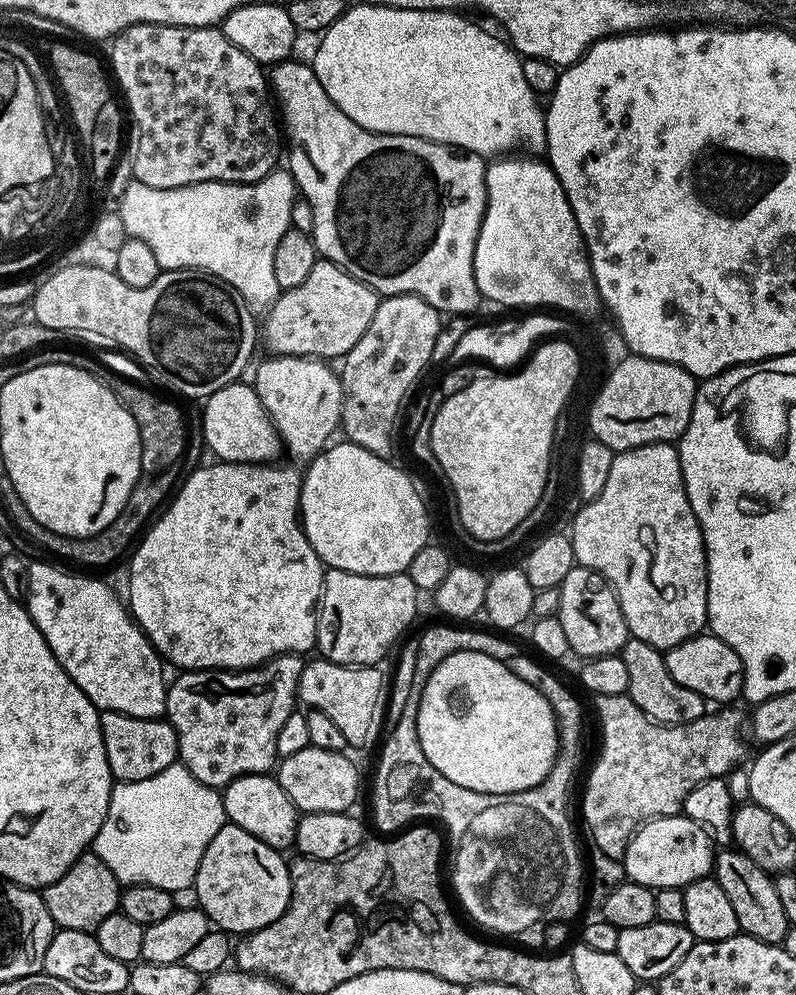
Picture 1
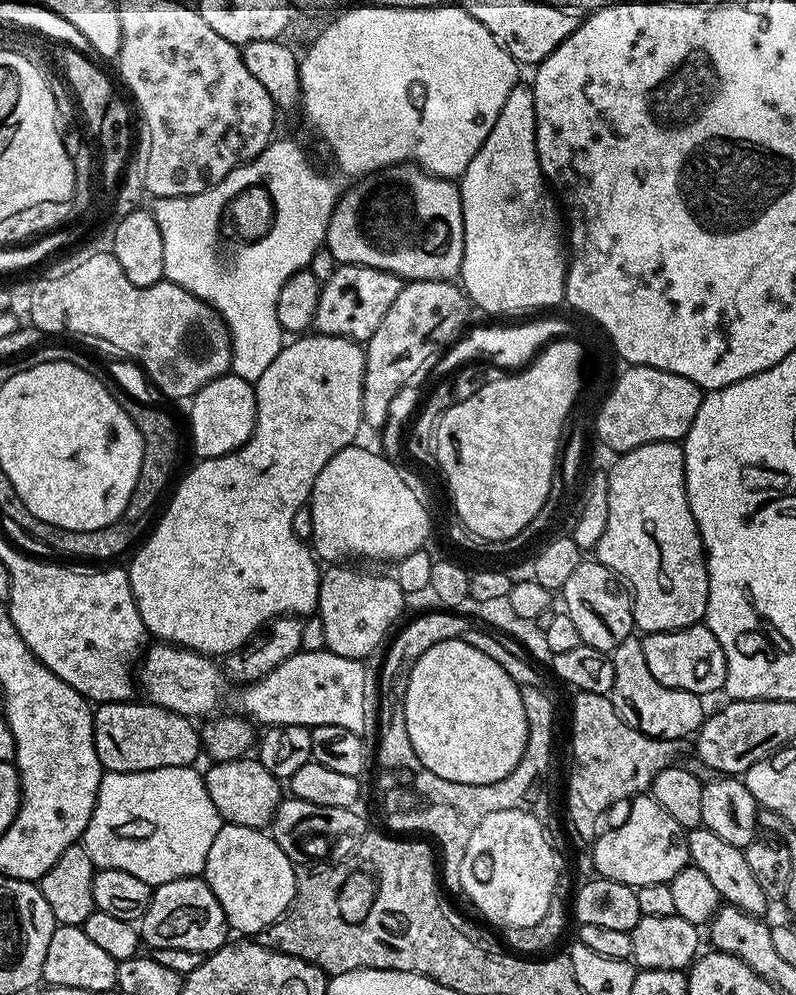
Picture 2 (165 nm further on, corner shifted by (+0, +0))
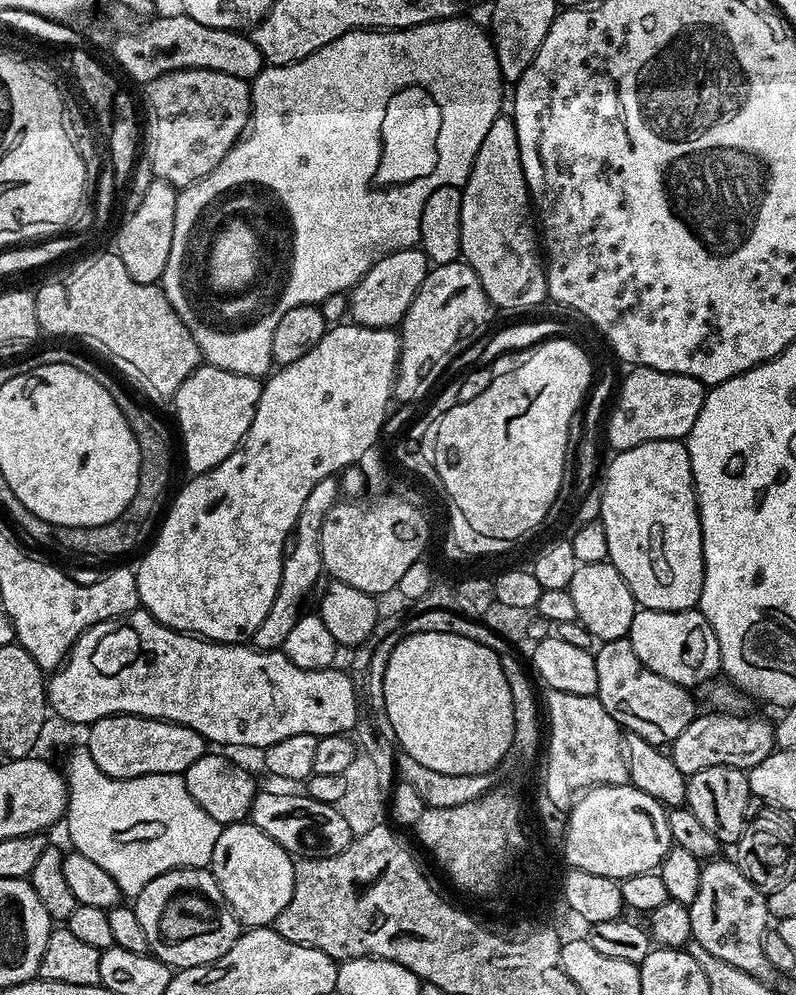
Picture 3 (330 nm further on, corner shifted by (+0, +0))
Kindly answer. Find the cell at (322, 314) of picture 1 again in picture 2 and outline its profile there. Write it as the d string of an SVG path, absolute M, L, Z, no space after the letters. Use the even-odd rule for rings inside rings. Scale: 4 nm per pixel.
M342 264L336 266L328 280L320 285L318 308L314 310L313 325L322 336L341 336L347 340L366 342L378 330L378 322L386 318L386 310L398 298L402 287L399 276L370 266Z

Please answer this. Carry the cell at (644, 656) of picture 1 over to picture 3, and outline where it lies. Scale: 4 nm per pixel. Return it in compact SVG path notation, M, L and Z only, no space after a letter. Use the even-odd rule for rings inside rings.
M627 638L605 640L599 647L594 652L598 666L595 696L606 706L606 714L610 714L624 732L638 734L638 738L646 738L646 742L657 746L671 745L672 740L697 718L693 693L678 682L670 682L670 678L662 678L662 674L654 674L654 670L647 668L642 658L634 654L634 646L630 646Z

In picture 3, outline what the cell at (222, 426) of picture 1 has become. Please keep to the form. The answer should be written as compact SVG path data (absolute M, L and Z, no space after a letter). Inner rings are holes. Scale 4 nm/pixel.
M207 362L201 363L200 367L192 371L190 378L186 378L182 386L178 386L174 407L176 420L180 423L180 436L184 439L184 460L188 463L189 473L208 472L221 464L234 449L240 447L244 435L250 430L250 422L254 422L261 387L261 381L257 377L234 374Z

